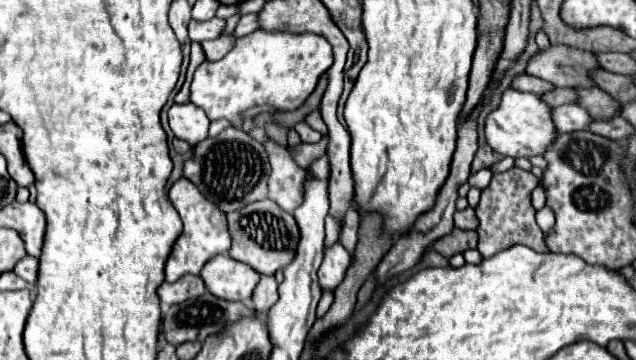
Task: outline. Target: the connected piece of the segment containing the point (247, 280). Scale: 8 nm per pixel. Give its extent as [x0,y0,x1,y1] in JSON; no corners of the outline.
[200,255,260,303]

